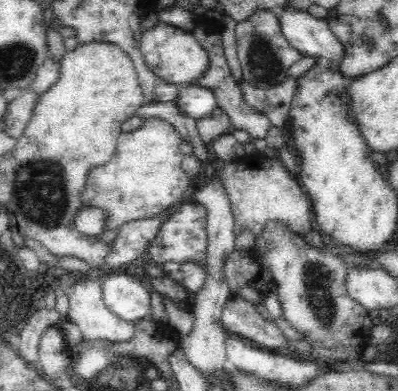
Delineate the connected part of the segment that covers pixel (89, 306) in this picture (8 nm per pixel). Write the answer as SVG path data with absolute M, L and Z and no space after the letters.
M87 278L84 281L76 281L66 289L66 294L69 302L69 308L66 313L67 316L69 316L67 321L78 325L83 340L101 340L121 343L127 341L127 339L131 339L131 337L135 335L134 323L121 319L105 305L101 280L91 280Z

